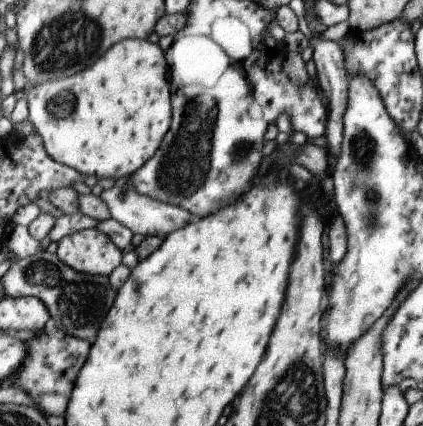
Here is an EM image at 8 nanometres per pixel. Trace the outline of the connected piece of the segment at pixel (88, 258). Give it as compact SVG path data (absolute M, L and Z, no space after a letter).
M97 228L66 235L52 248L67 267L96 276L108 276L123 257L123 252Z

